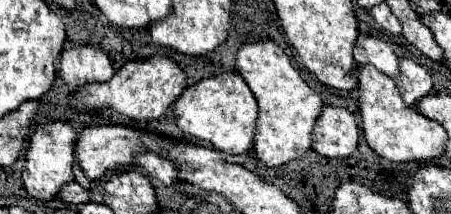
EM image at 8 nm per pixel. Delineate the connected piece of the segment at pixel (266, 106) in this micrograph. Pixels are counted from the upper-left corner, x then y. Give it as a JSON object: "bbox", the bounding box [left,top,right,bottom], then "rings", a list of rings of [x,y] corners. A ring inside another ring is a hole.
{"bbox":[235,40,323,166],"rings":[[[271,40],[249,42],[241,46],[235,56],[235,72],[247,82],[259,104],[257,128],[253,138],[255,156],[267,166],[281,166],[309,152],[311,130],[317,116],[321,114],[323,102],[319,94],[315,94],[291,66],[283,48]]]}

